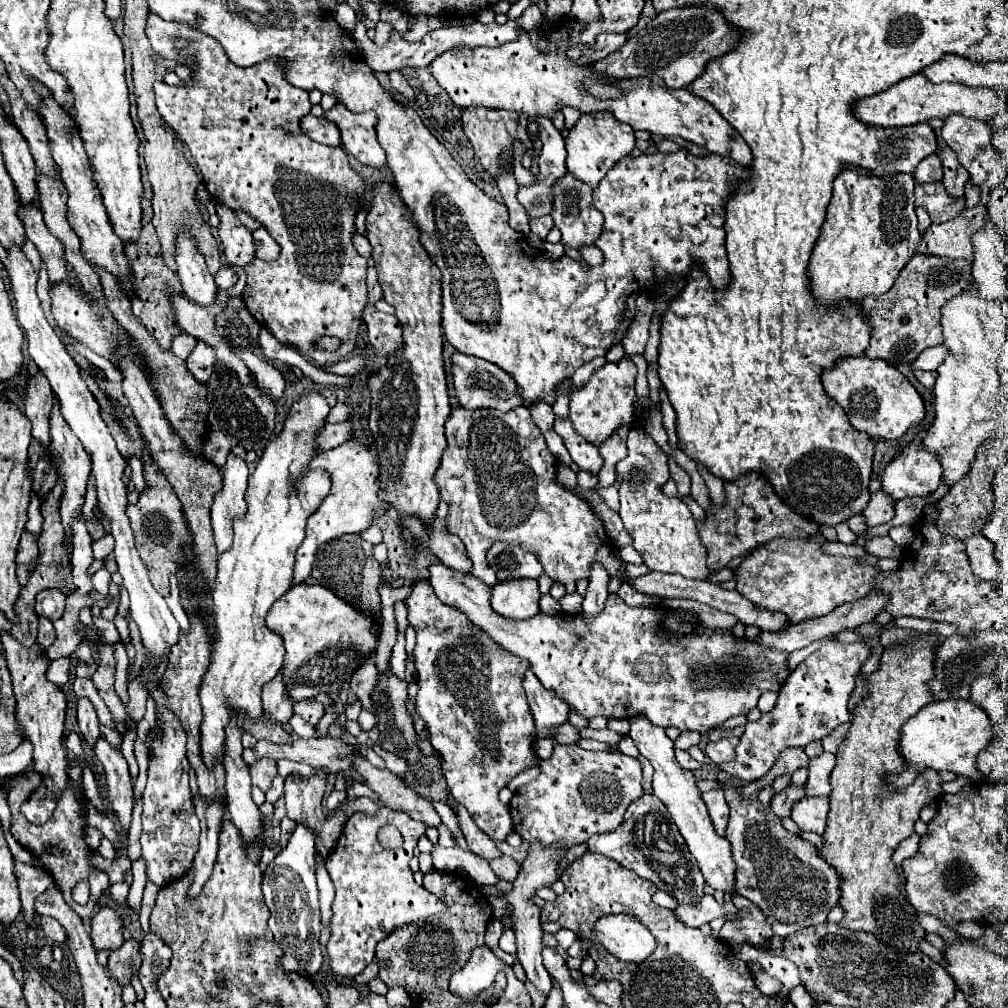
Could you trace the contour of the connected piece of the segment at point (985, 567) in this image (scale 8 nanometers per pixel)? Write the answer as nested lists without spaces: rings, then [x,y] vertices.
[[[970,536],[962,540],[972,572],[978,578],[994,580],[998,563],[994,558],[994,545],[985,536]]]

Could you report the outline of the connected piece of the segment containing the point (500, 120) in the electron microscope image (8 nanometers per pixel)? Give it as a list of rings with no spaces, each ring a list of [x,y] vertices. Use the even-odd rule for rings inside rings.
[[[472,106],[462,110],[462,128],[464,134],[468,138],[468,142],[472,144],[474,154],[478,156],[482,168],[492,176],[498,178],[502,170],[508,170],[506,166],[502,166],[502,154],[508,150],[512,152],[516,142],[522,142],[524,146],[524,154],[532,148],[532,142],[526,134],[526,118],[514,112],[504,112],[504,110],[492,110],[492,108],[480,108],[480,106]]]

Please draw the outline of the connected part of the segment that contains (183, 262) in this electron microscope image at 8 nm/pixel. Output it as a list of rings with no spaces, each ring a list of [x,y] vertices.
[[[180,236],[176,242],[176,256],[184,296],[200,306],[212,306],[218,296],[218,286],[208,272],[204,258],[196,252],[196,244],[192,244],[188,236]]]

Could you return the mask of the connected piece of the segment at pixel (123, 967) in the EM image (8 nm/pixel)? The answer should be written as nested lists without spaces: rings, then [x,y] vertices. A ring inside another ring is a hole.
[[[136,938],[126,940],[116,952],[110,952],[108,958],[108,978],[116,980],[118,986],[130,986],[132,984],[132,970],[140,970],[142,958],[140,958],[140,942]]]

